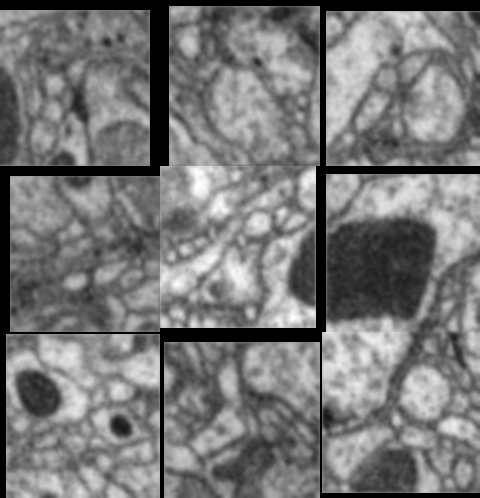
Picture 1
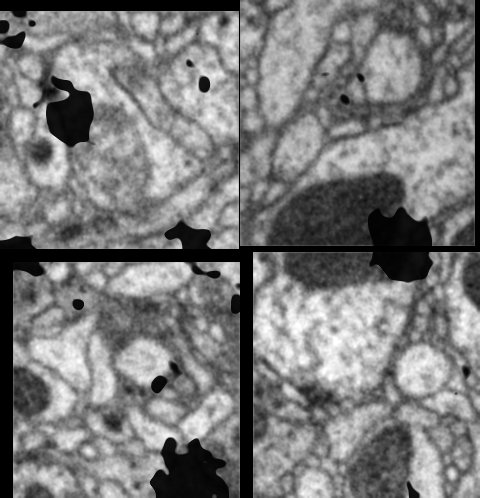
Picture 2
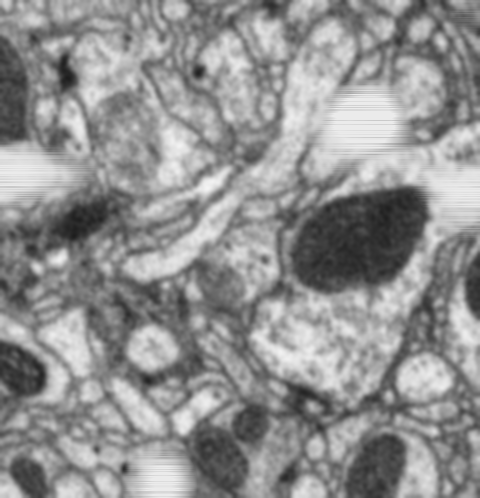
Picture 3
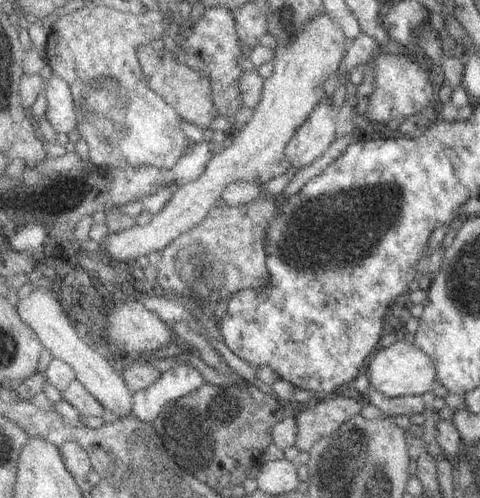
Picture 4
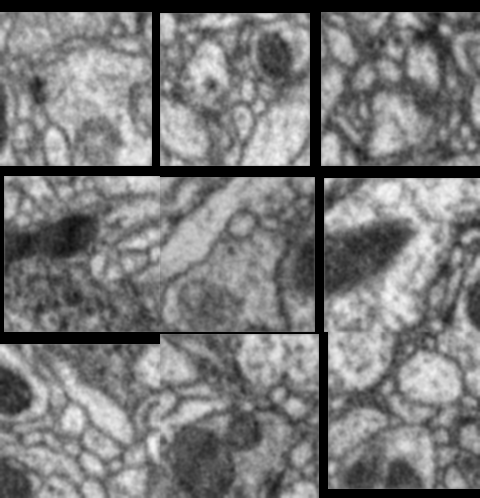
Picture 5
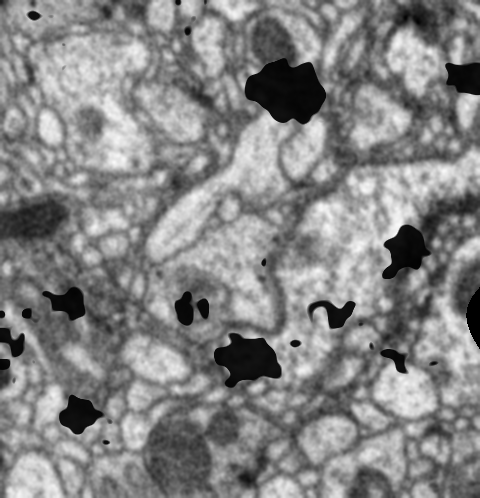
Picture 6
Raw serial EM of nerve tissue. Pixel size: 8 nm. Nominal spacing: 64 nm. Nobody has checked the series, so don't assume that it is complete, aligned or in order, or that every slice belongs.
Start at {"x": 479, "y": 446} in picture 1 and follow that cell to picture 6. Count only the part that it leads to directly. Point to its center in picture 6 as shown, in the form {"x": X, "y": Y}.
{"x": 364, "y": 412}

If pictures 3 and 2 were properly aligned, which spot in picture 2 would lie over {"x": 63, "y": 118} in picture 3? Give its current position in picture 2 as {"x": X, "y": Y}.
{"x": 39, "y": 132}

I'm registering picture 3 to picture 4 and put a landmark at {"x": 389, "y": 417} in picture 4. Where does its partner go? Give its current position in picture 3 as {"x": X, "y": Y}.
{"x": 417, "y": 424}

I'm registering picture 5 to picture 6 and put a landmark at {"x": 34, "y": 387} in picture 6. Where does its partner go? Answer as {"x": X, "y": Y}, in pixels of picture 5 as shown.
{"x": 54, "y": 407}

